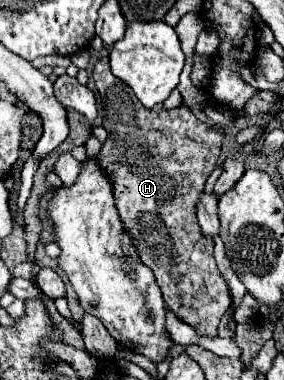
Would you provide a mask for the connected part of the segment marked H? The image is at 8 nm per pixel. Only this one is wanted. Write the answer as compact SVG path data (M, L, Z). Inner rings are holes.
M108 57L98 60L93 76L105 110L103 128L109 132L109 138L99 152L99 160L109 170L115 188L115 204L119 208L123 226L127 228L127 232L131 232L131 236L135 236L135 248L139 250L139 254L143 254L143 262L155 272L167 308L173 310L177 316L183 316L185 322L191 324L201 336L213 338L217 336L217 326L223 314L231 306L231 298L227 292L227 284L223 282L215 266L213 242L211 238L203 238L197 224L195 208L221 152L223 130L211 128L205 122L197 120L187 106L179 106L169 111L164 109L162 104L143 108L131 88L127 88L127 84L113 76Z

